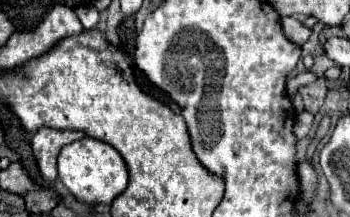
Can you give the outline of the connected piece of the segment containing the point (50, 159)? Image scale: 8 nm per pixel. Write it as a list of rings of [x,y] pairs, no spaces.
[[[42,126],[34,136],[32,136],[32,154],[38,162],[40,174],[44,180],[50,184],[56,182],[58,172],[56,172],[56,158],[62,146],[84,138],[84,132],[76,130],[56,130],[56,128],[46,128]]]

